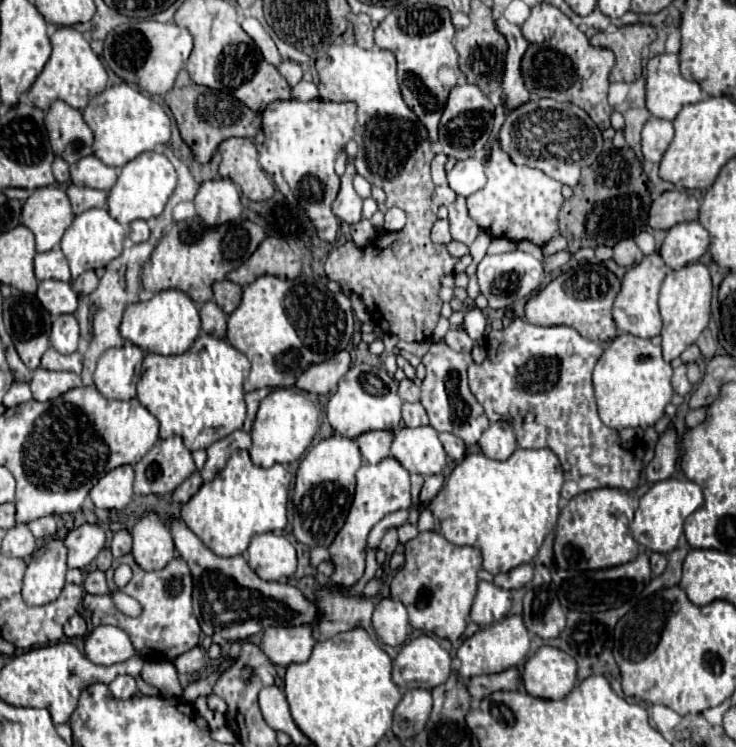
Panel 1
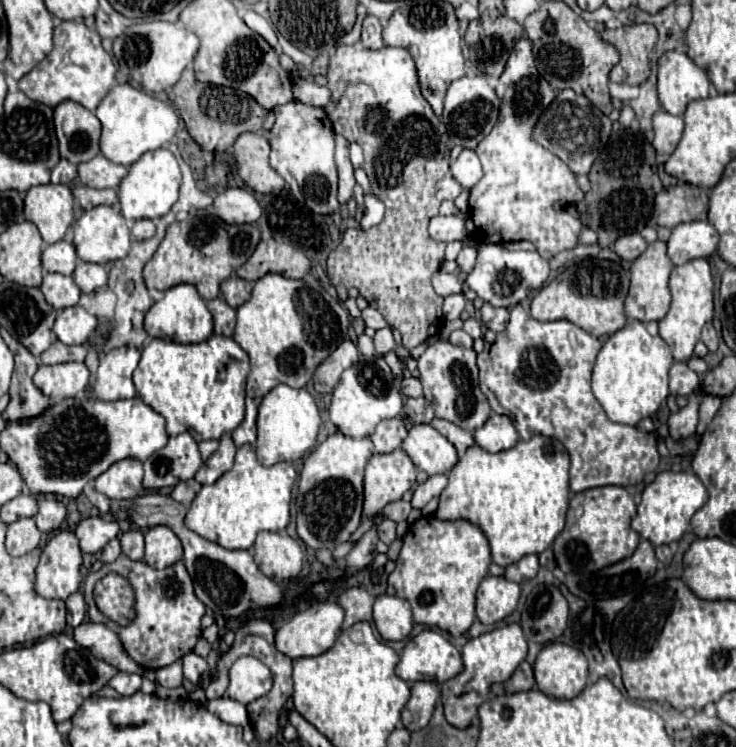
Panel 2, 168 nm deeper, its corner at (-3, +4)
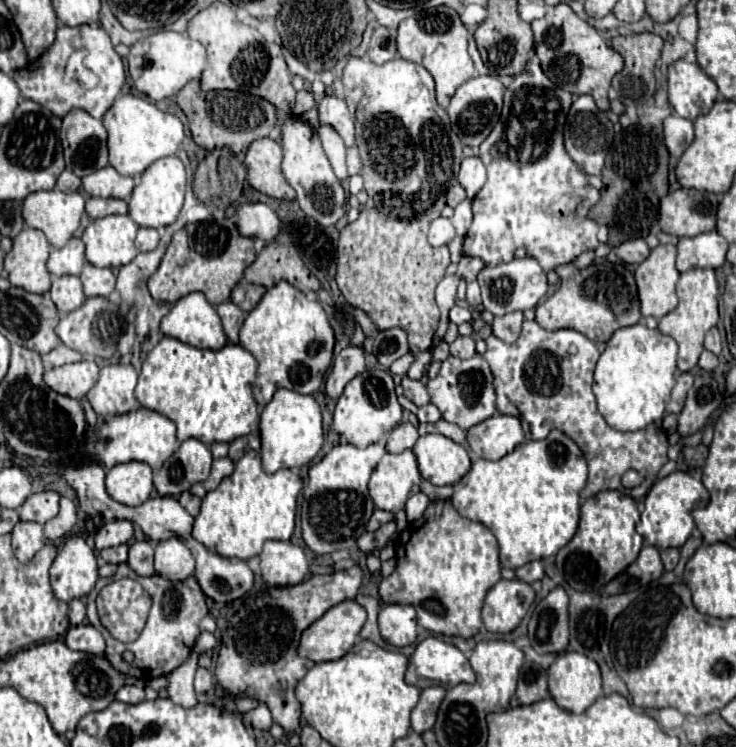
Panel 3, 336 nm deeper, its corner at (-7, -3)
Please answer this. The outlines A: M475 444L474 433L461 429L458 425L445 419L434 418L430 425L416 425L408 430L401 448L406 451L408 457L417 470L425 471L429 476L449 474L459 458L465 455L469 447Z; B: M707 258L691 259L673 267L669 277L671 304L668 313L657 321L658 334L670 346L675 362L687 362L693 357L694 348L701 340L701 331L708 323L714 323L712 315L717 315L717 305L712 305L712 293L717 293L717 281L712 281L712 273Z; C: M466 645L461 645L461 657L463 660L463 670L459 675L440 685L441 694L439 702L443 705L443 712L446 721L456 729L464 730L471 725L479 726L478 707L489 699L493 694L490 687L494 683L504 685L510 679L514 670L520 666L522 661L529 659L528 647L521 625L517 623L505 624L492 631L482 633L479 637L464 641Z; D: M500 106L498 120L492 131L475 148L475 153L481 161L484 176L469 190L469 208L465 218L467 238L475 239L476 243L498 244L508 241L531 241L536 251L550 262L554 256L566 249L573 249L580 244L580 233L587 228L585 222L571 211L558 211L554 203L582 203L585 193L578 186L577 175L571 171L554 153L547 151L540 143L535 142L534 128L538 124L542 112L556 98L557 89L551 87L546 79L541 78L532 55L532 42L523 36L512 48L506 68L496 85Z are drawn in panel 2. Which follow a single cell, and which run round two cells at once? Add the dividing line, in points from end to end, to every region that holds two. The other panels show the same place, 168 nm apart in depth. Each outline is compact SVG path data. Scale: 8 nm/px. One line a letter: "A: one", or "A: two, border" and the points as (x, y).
A: two, border (430, 425), (455, 448), (456, 454), (459, 457)
B: one
C: one
D: one

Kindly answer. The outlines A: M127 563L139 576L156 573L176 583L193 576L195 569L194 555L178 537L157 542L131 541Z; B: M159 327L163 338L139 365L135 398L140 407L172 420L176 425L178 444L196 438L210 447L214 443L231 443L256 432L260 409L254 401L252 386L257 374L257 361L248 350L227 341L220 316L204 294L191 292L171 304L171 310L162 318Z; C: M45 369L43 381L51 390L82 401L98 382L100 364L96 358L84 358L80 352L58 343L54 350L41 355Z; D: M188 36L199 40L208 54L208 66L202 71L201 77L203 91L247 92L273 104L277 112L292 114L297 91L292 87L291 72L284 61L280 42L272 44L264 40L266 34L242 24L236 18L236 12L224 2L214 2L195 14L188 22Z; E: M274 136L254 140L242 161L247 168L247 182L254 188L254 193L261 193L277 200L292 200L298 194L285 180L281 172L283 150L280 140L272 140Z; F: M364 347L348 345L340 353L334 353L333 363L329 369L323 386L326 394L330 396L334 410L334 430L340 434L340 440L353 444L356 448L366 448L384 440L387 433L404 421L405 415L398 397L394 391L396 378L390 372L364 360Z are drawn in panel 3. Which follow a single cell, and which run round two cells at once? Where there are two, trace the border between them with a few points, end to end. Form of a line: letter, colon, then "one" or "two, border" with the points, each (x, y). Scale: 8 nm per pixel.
A: two, border (154, 542), (152, 564), (155, 572)
B: two, border (163, 336), (175, 337), (184, 343), (198, 348), (218, 349), (228, 342)
C: two, border (84, 359), (64, 364), (45, 370)
D: one
E: one
F: two, border (368, 364), (343, 388), (340, 395), (332, 402)

